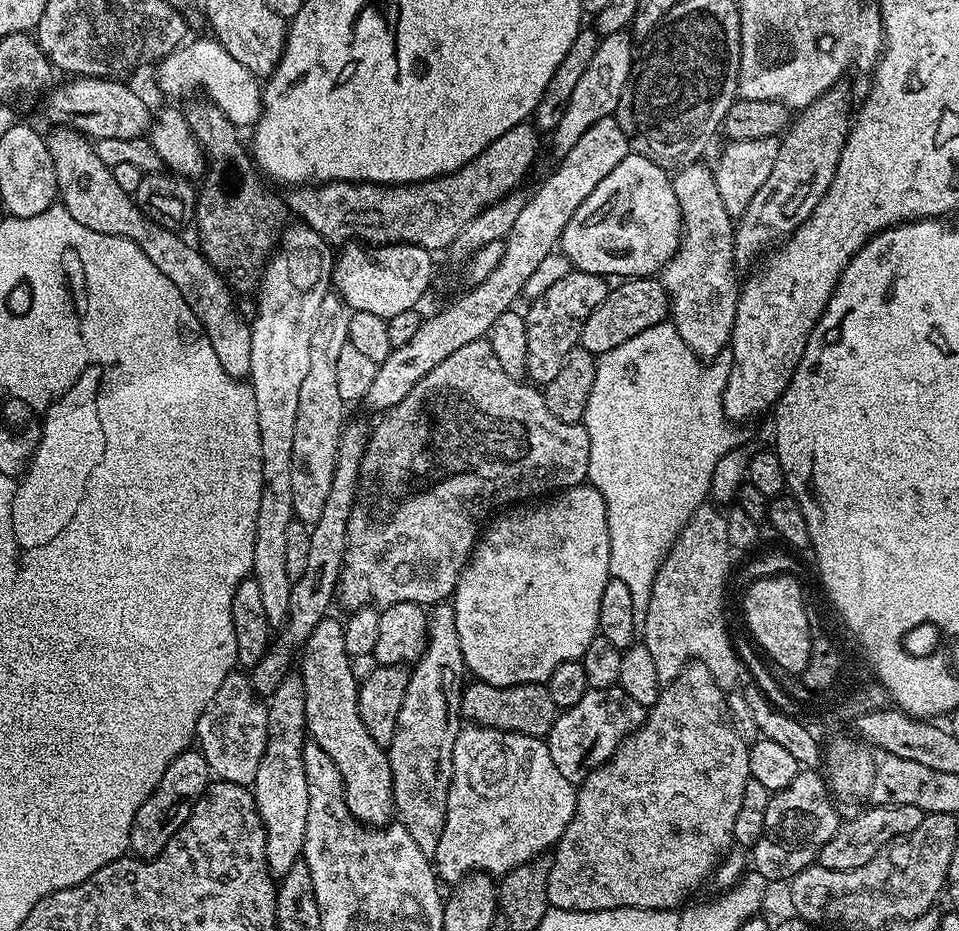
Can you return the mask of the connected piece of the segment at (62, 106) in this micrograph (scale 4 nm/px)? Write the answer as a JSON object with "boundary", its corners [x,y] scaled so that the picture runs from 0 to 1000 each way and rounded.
{"boundary":[[[80,82],[70,88],[72,90],[59,89],[49,100],[50,129],[54,135],[74,137],[76,142],[83,142],[97,151],[106,148],[141,150],[153,143],[156,136],[156,120],[154,125],[154,116],[150,113],[149,105],[140,96],[125,90],[129,88],[106,82]]]}

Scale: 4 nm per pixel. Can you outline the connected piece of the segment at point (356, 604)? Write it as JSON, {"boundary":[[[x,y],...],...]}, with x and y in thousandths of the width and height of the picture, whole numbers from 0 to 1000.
{"boundary":[[[507,363],[490,367],[490,372],[473,376],[473,380],[465,385],[465,389],[457,389],[457,393],[453,393],[453,397],[448,397],[448,402],[444,402],[444,406],[440,406],[436,415],[432,415],[432,419],[428,419],[428,423],[419,427],[419,432],[404,439],[399,447],[400,452],[393,460],[387,461],[384,482],[377,492],[375,518],[371,522],[371,538],[365,552],[359,610],[355,613],[355,624],[350,626],[350,644],[357,652],[363,653],[362,655],[383,653],[387,649],[401,654],[415,647],[432,647],[443,651],[464,648],[475,635],[478,621],[488,607],[492,590],[496,588],[497,579],[514,551],[539,539],[551,539],[546,537],[553,536],[554,533],[566,534],[568,531],[579,531],[590,524],[602,524],[604,520],[613,516],[615,466],[612,460],[608,454],[591,455],[586,453],[586,449],[578,449],[578,445],[574,445],[574,436],[569,436],[566,420],[545,407],[532,406],[532,402],[523,397],[519,383],[515,381],[513,369]]]}

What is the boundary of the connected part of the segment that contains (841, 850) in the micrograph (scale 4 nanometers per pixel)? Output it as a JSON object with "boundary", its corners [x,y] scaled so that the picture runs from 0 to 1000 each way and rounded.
{"boundary":[[[916,864],[906,866],[900,872],[881,880],[878,888],[872,893],[872,898],[857,909],[853,927],[865,934],[895,934],[895,930],[903,930],[911,917],[920,914],[931,902],[947,898],[957,887],[961,887],[965,872],[957,870],[957,866],[941,866],[940,864]]]}

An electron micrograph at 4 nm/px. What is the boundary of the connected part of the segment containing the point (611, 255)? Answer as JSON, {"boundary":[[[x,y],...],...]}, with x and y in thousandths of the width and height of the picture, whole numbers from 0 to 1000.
{"boundary":[[[656,165],[599,226],[582,266],[603,292],[631,299],[683,298],[708,269],[712,244],[698,182]]]}

